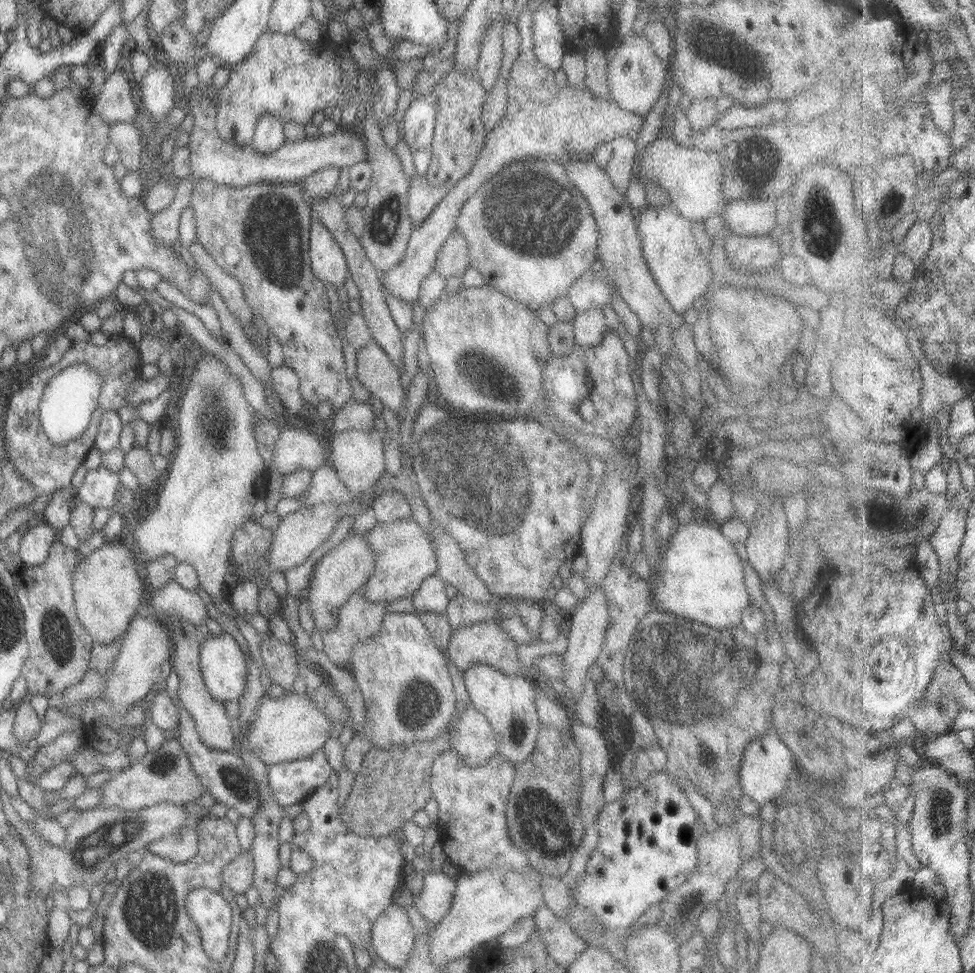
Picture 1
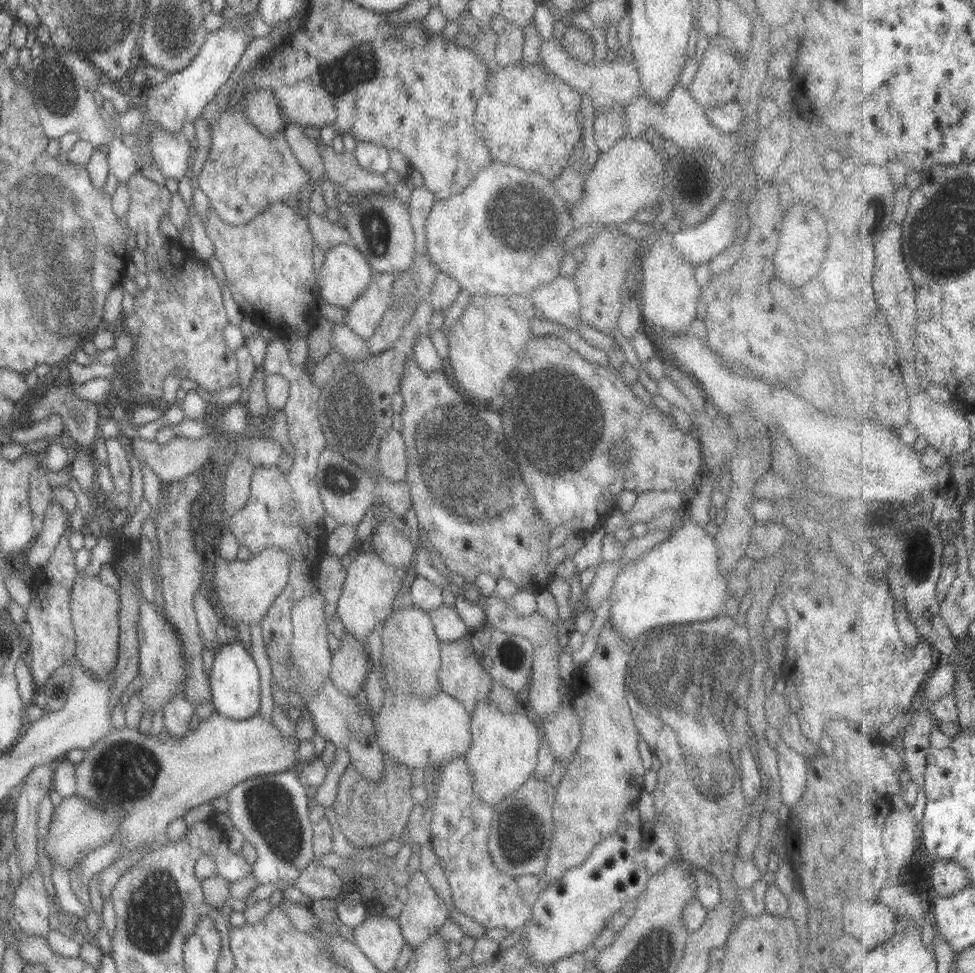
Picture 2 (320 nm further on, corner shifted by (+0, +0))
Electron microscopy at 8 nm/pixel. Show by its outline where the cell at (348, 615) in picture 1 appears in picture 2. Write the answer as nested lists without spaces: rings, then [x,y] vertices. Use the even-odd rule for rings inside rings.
[[[344,632],[338,649],[331,651],[328,679],[341,694],[357,696],[365,678],[366,645]]]

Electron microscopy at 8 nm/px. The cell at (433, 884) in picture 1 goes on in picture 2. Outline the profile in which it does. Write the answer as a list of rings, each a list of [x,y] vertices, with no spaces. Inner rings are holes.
[[[417,871],[409,878],[406,892],[407,900],[396,921],[405,944],[415,950],[449,918],[446,904],[429,887],[421,872]]]

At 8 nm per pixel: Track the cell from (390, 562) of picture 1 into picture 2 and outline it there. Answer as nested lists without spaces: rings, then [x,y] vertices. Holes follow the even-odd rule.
[[[359,547],[354,550],[335,609],[335,617],[339,618],[344,632],[366,645],[366,636],[369,632],[376,630],[392,612],[395,595],[400,589],[402,578],[407,569],[408,566],[394,568],[390,564],[385,564],[375,553],[367,549]]]

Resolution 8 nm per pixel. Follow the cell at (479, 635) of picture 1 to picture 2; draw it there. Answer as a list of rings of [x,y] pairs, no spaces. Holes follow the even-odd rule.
[[[467,633],[455,642],[439,643],[440,665],[437,671],[438,687],[447,696],[454,698],[471,714],[478,702],[485,702],[488,688],[492,685],[490,676],[482,669],[473,653],[468,648]]]

